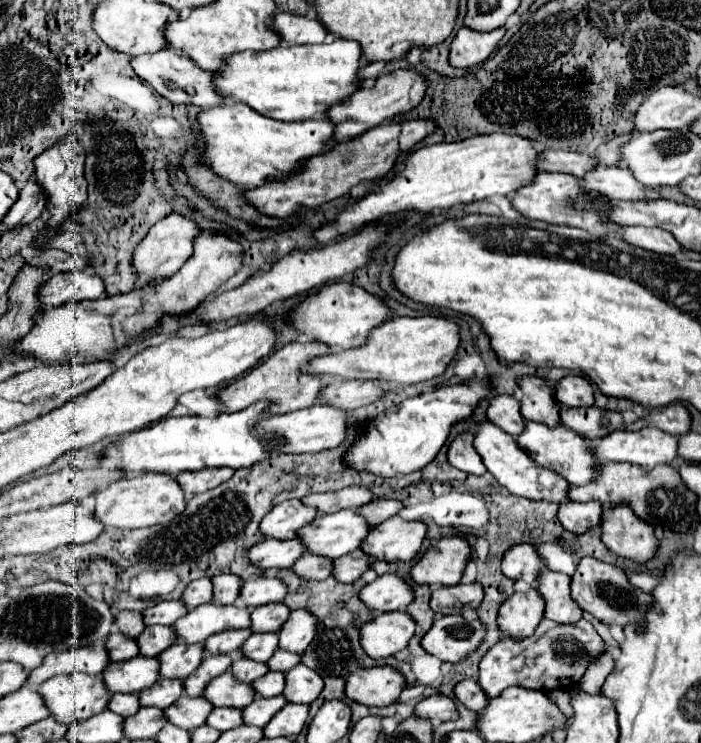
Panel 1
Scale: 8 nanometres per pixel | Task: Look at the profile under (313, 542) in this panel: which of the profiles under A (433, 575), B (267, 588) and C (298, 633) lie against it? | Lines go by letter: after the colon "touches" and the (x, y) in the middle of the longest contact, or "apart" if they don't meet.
A: apart
B: apart
C: apart

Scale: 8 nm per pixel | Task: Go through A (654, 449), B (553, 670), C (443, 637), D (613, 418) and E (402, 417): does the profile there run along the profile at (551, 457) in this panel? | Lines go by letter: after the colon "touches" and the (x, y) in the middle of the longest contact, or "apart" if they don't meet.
A: touches (593, 452)
B: apart
C: apart
D: touches (575, 432)
E: apart

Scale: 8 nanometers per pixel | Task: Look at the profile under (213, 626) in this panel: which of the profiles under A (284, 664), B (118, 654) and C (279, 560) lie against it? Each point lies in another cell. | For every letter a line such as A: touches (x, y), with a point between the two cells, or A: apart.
A: apart
B: apart
C: apart

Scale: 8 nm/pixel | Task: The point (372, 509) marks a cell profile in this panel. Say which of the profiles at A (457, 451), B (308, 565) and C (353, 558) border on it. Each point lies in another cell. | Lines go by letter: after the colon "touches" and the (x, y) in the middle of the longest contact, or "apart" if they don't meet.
A: apart
B: apart
C: apart

